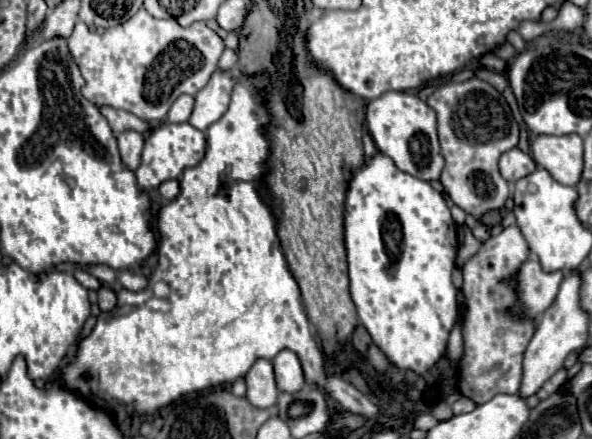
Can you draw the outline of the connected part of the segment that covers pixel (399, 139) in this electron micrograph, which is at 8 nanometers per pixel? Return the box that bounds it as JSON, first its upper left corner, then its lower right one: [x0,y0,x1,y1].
[367,91,443,181]

